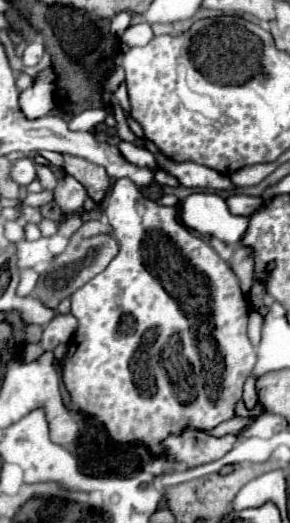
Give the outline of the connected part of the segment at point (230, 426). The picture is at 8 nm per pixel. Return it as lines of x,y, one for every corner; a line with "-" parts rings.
232,417
232,419
228,419
228,421
224,421
224,423
220,423
220,425
216,425
210,433
212,435
216,435
216,437
222,437
222,435
226,435
226,433
240,433
246,425
250,425
252,423
252,419
244,419
244,417

